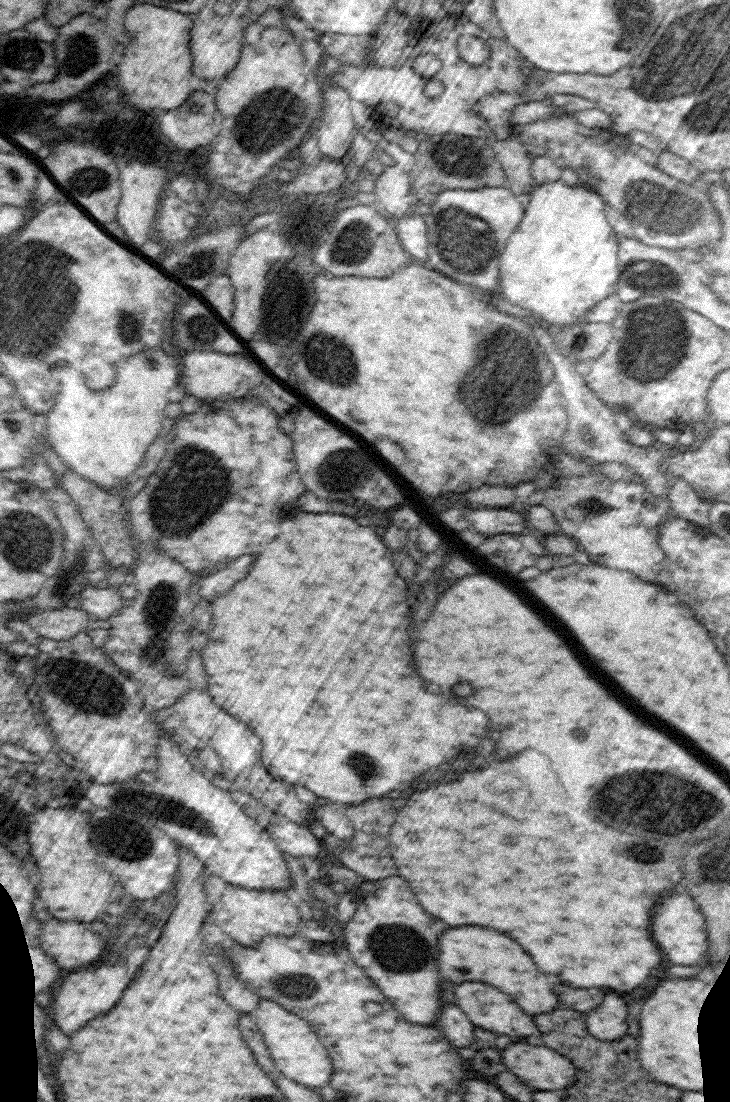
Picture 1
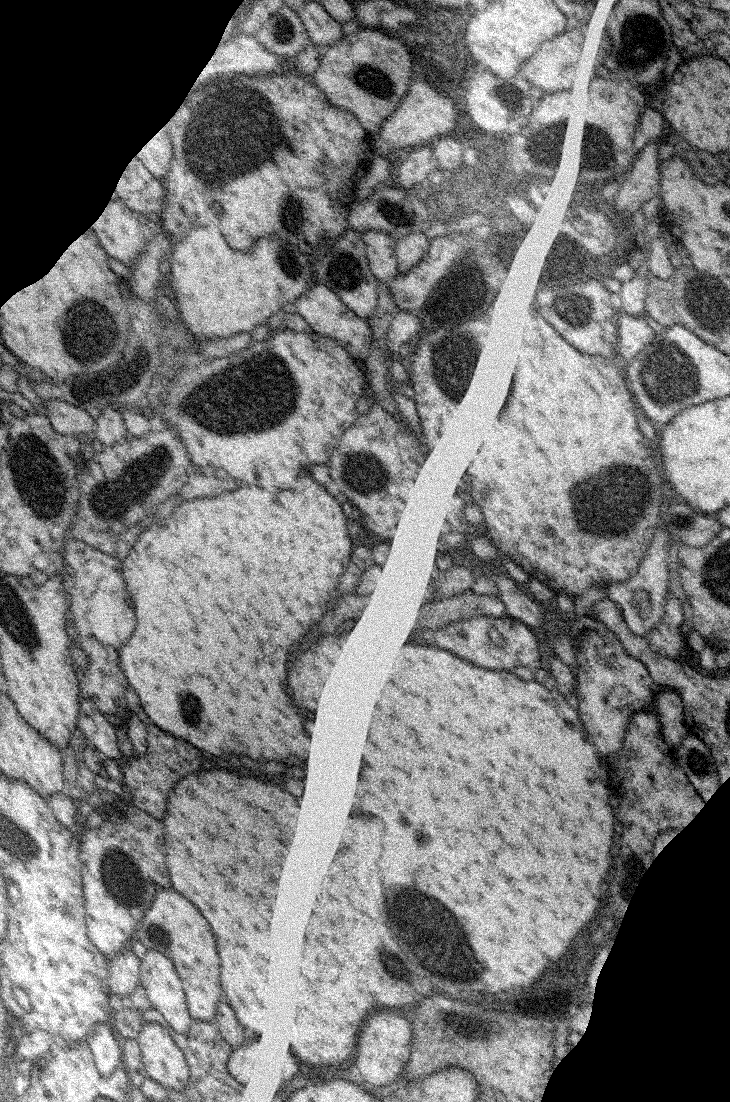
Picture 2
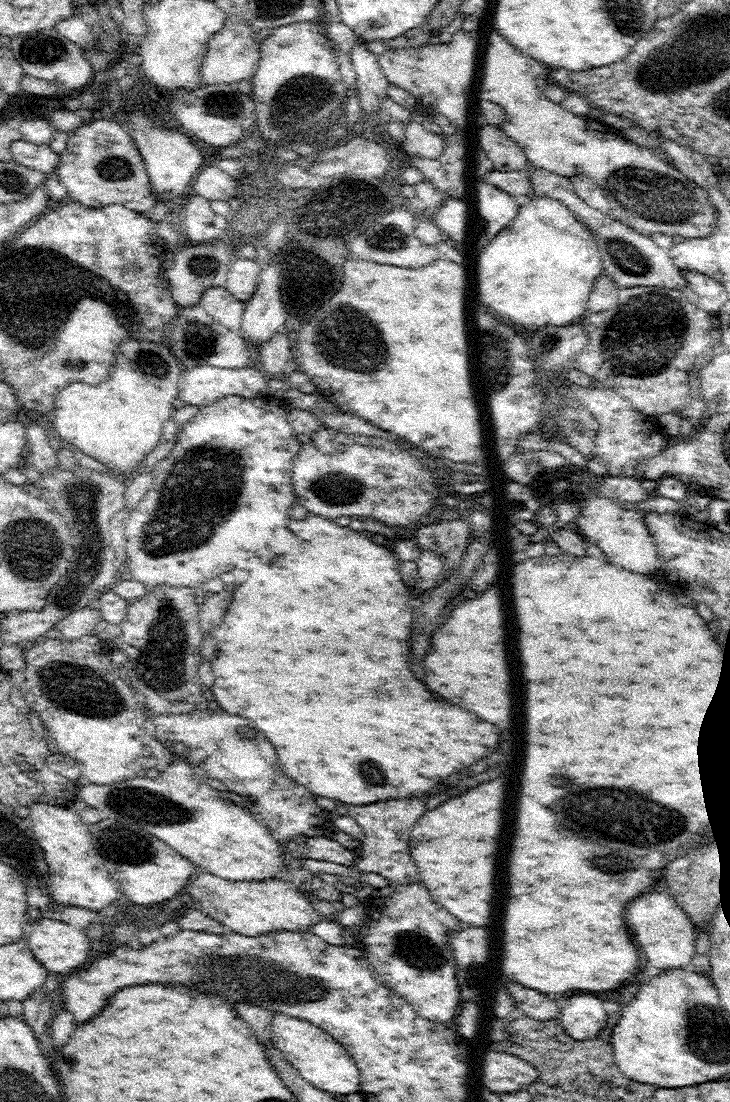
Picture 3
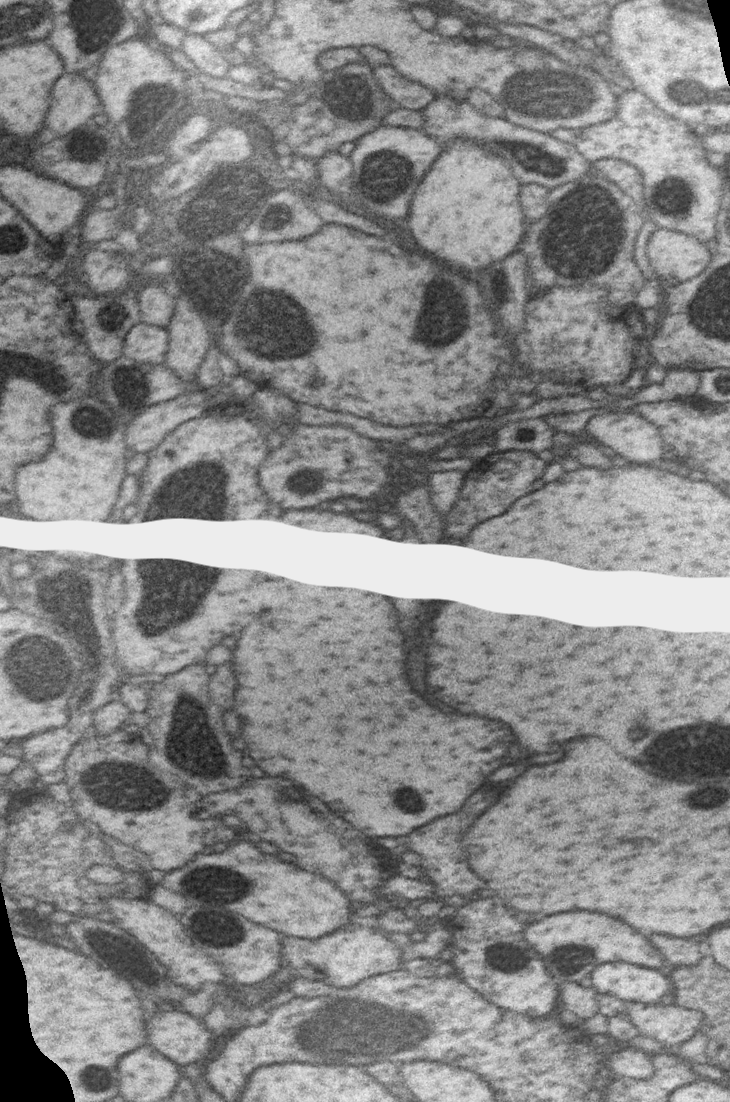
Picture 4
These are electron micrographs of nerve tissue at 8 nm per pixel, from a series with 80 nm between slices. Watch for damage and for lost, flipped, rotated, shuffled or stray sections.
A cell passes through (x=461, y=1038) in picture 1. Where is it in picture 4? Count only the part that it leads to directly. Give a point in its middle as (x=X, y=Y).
(x=584, y=1002)

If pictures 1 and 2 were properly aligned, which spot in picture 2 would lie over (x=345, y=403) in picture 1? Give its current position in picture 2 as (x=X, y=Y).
(x=442, y=415)

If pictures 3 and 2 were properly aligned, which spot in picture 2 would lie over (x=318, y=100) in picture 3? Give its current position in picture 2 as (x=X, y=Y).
(x=597, y=156)

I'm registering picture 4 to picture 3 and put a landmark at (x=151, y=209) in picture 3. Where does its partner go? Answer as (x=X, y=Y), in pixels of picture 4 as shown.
(x=48, y=271)

